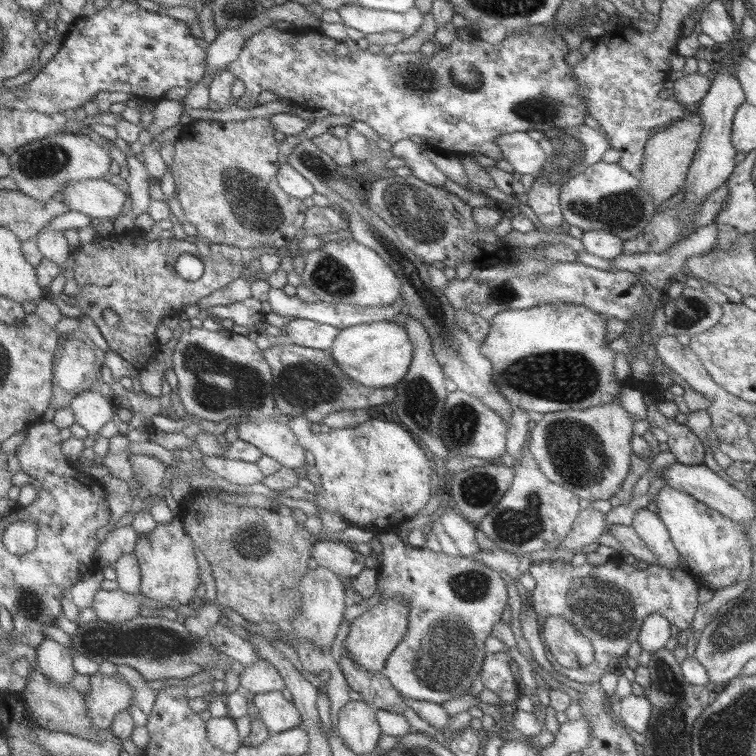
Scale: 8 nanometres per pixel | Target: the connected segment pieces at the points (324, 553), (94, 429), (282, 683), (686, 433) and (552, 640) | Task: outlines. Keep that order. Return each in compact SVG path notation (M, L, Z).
M318 541L313 546L312 555L319 567L328 568L342 578L354 578L366 567L367 559L343 542Z
M91 390L80 393L71 406L74 420L87 428L92 434L102 432L102 428L117 415L119 403L110 396Z
M264 659L245 666L240 675L240 686L249 695L289 690L281 670Z
M658 400L651 406L646 406L650 426L662 428L668 435L668 450L676 458L676 462L682 465L702 465L704 460L704 447L697 437L685 424L666 418L658 410Z
M549 617L542 626L542 638L546 648L562 648L562 652L572 652L572 669L592 664L595 652L590 639L561 617Z

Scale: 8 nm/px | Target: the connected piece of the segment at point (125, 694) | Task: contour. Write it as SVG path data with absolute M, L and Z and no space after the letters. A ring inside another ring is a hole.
M102 673L91 677L91 689L85 694L94 728L110 729L120 713L135 705L134 688L120 673L108 676Z

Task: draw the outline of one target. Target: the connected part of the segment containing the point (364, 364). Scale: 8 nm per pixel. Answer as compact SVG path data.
M383 321L344 328L328 354L356 383L370 389L384 389L394 388L398 381L404 379L414 358L414 347L404 326Z

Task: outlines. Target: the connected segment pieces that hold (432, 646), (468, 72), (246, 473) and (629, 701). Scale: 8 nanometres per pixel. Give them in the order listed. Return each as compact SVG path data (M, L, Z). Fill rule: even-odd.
M393 531L376 537L382 543L376 562L381 600L401 596L410 603L407 633L386 659L382 674L402 696L414 700L441 704L470 693L488 653L486 639L508 604L507 582L471 558L406 546Z
M271 26L262 32L257 32L243 48L242 54L234 61L227 70L234 71L246 84L245 94L237 101L237 104L244 109L256 108L260 106L260 96L264 92L272 92L283 98L288 98L292 102L300 102L302 108L306 110L316 110L326 108L330 114L344 114L352 116L354 121L366 122L368 126L372 127L377 132L380 139L388 141L393 144L402 139L410 139L412 136L419 136L425 138L428 148L436 150L440 153L449 154L449 152L461 152L463 156L470 155L471 152L478 152L490 158L499 161L502 160L501 151L497 146L497 138L502 134L510 134L512 132L530 132L539 131L543 134L553 129L566 129L583 126L587 111L587 104L583 99L583 94L579 91L579 82L573 77L572 66L564 61L569 48L567 47L564 39L556 33L556 31L549 26L527 27L523 32L518 34L508 34L507 37L498 45L491 45L483 41L480 37L474 43L463 41L456 38L450 46L444 46L442 50L435 52L432 56L427 56L419 52L411 52L406 54L404 52L396 51L392 55L386 55L383 52L379 54L372 54L366 50L362 41L353 40L350 37L344 40L337 41L331 37L327 37L324 33L317 31L308 34L292 34L289 30L280 30L276 26ZM336 44L344 44L348 47L349 54L346 56L336 55L334 47Z
M204 456L202 462L214 472L214 475L240 486L264 483L267 478L260 466L252 461L244 462L225 457Z
M634 694L624 697L616 704L616 713L620 720L636 732L645 733L651 717L651 704L645 696Z

